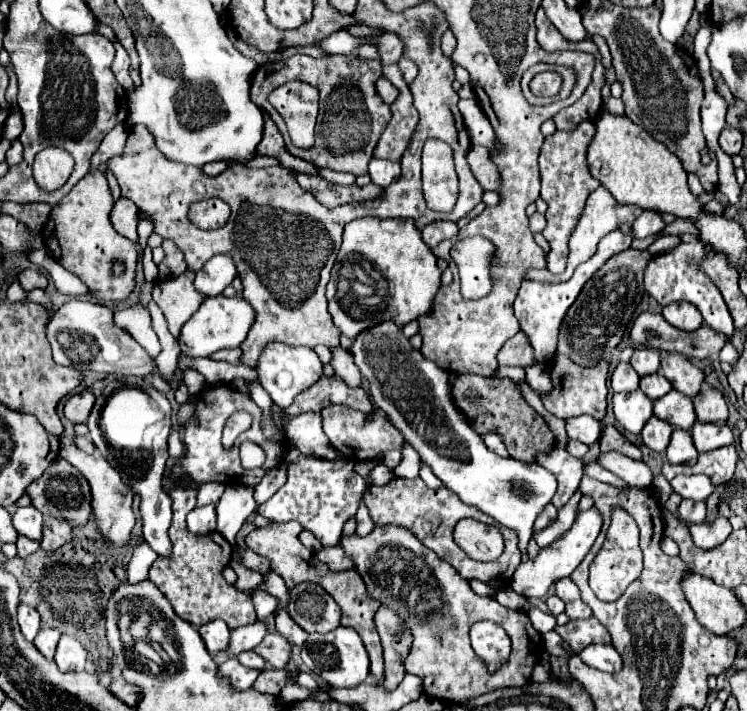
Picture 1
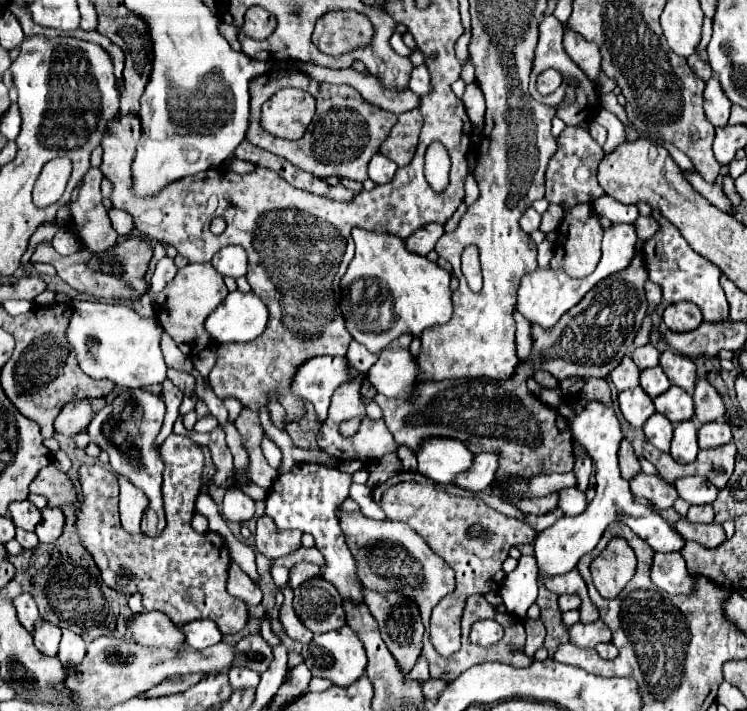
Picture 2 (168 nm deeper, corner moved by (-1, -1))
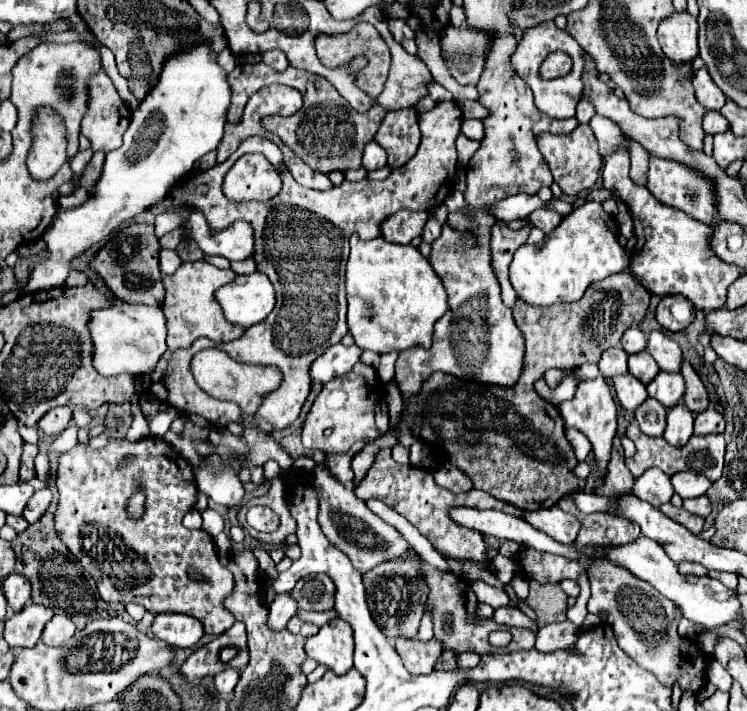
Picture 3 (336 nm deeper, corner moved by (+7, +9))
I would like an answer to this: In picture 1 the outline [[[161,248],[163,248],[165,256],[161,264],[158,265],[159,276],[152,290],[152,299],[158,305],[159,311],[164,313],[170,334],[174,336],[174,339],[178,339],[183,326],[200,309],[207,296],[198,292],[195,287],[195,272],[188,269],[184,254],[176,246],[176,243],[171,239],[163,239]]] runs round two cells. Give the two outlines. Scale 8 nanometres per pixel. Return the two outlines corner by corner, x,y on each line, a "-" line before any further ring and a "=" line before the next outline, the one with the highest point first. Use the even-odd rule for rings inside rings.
163,239
161,248
163,248
165,256
158,265
159,281
174,278
188,269
182,250
176,246
173,240
=
187,269
183,274
167,280
155,281
152,299
164,313
167,328
174,339
178,339
183,326
207,296
198,292
194,284
195,272

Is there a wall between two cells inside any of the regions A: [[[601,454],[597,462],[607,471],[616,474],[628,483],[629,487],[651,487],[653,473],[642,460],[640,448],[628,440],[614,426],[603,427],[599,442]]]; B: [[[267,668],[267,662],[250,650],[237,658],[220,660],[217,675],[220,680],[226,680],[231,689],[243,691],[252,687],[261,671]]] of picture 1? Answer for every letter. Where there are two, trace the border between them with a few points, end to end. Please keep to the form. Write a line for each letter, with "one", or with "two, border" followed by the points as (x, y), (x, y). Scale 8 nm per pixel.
A: two, border (602, 453), (619, 452), (631, 459), (641, 461)
B: two, border (237, 658), (236, 660), (241, 665), (260, 671)

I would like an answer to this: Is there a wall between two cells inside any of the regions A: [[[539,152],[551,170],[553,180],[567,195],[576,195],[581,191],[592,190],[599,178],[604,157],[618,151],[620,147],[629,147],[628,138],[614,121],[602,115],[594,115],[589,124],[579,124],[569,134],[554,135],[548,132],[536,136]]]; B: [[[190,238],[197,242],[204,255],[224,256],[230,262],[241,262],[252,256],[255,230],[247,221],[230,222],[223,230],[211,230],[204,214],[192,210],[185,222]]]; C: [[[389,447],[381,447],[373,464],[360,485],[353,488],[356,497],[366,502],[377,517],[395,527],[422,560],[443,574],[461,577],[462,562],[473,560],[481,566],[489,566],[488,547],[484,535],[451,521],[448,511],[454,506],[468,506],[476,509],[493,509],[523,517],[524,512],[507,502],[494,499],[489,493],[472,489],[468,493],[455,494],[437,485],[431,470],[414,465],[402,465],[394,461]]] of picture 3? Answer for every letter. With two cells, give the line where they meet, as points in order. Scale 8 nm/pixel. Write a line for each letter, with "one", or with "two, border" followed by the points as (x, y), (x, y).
A: two, border (589, 124), (595, 137), (599, 156), (602, 159)
B: one
C: two, border (365, 501), (370, 498), (378, 498), (404, 516), (446, 558), (447, 563), (456, 574)

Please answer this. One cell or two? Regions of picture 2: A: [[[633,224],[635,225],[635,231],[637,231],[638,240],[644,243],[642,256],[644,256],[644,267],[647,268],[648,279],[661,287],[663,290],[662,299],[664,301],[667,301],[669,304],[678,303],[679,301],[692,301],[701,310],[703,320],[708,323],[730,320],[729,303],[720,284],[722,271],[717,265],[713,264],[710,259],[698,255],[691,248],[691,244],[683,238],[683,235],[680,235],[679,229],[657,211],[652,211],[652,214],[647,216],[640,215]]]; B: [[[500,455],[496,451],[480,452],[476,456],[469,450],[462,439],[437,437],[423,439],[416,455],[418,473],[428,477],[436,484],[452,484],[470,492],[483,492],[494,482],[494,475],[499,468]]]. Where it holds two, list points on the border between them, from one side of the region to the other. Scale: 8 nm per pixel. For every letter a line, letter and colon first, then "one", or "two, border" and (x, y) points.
A: two, border (652, 214), (651, 216), (659, 224), (660, 228), (644, 243)
B: two, border (474, 456), (470, 467), (459, 474), (452, 483)

